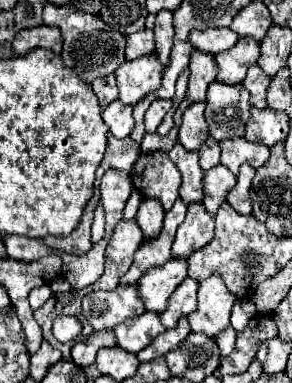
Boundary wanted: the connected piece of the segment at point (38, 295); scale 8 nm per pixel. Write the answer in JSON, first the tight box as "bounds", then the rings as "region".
{"bounds":[29,286,51,310],"region":[[[39,286],[39,288],[31,290],[31,294],[29,294],[29,302],[31,302],[33,310],[37,310],[39,306],[43,306],[43,304],[47,302],[49,296],[51,296],[51,288],[49,288],[49,286]]]}

